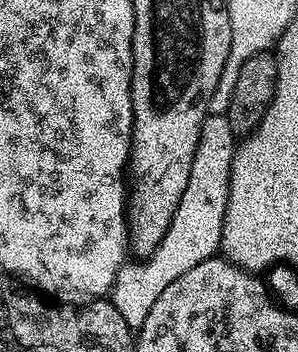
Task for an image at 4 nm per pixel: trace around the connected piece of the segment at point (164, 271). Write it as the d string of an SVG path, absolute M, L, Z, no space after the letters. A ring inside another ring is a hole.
M208 114L204 118L190 168L189 183L182 191L182 200L178 200L174 220L170 228L166 228L162 244L154 248L152 257L140 261L132 260L121 266L116 283L112 285L110 301L114 308L118 308L118 313L122 315L122 320L126 320L126 324L133 328L140 327L150 313L150 308L154 308L154 300L158 300L162 291L174 284L174 280L178 280L182 272L190 272L194 264L202 264L202 260L217 257L226 204L230 196L230 168L233 166L237 145L238 138L227 115Z

